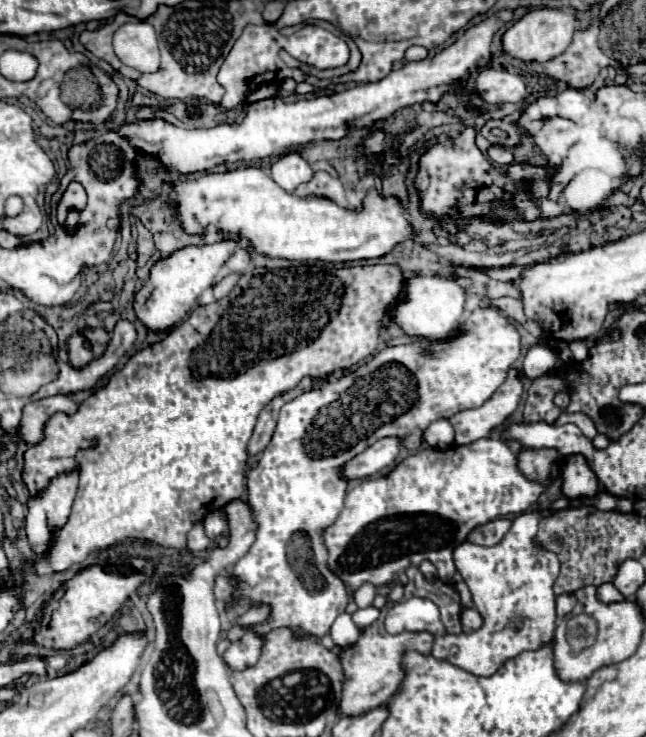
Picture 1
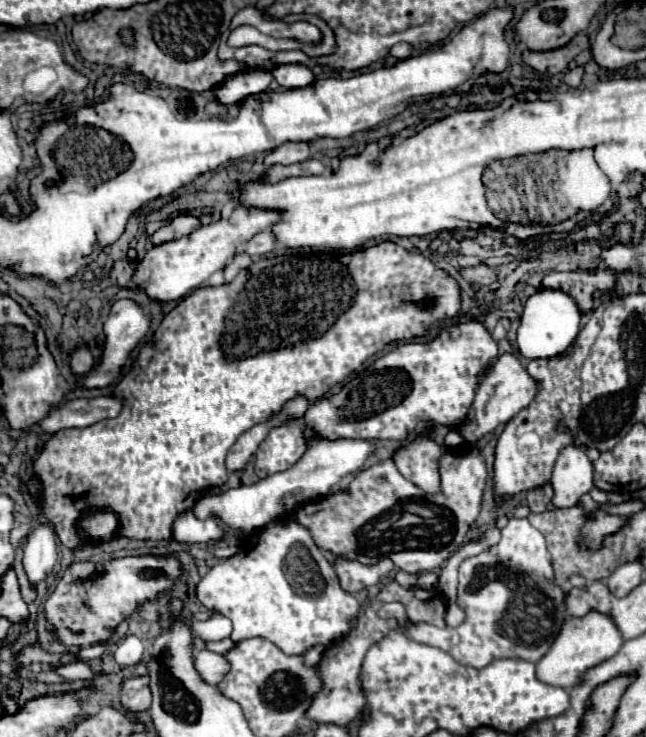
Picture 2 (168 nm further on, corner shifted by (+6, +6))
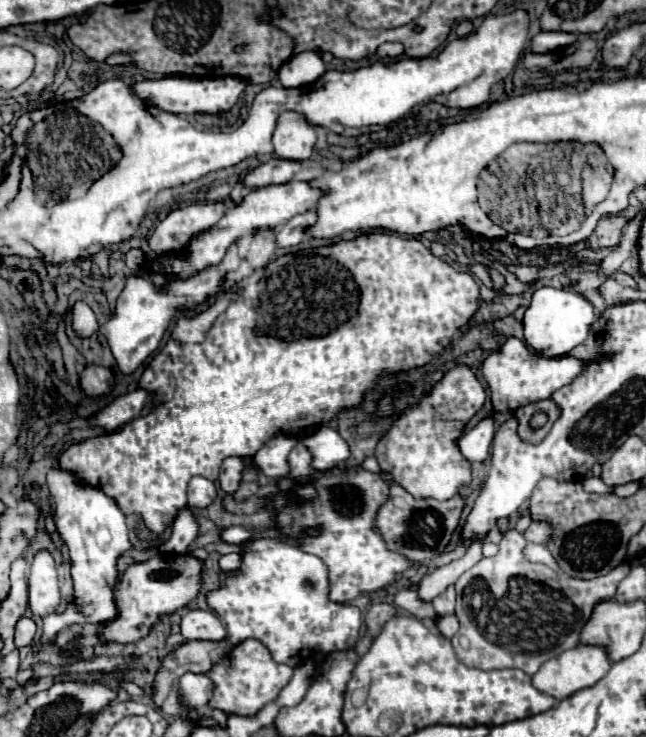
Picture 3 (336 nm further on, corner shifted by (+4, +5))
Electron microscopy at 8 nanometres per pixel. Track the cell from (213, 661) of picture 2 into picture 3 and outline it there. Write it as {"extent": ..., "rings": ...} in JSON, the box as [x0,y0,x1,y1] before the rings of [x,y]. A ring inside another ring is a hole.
{"extent":[178,671,214,709],"rings":[[[188,671],[180,677],[178,697],[182,697],[182,701],[186,701],[186,705],[190,705],[192,709],[206,707],[212,693],[214,693],[214,681],[206,673]]]}

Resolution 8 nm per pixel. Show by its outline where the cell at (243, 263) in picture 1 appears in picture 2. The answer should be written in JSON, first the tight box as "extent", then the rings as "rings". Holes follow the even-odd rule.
{"extent":[246,230,276,256],"rings":[[[272,230],[268,232],[260,232],[256,234],[248,244],[246,244],[246,252],[250,256],[260,256],[260,254],[268,254],[276,248],[276,236]]]}

